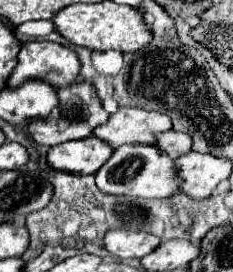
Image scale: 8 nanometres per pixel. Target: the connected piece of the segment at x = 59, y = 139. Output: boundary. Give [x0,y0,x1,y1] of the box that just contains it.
[30,81,108,147]

